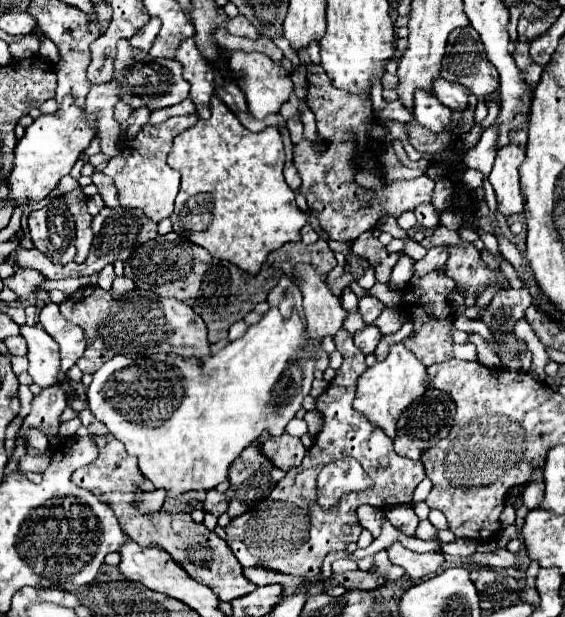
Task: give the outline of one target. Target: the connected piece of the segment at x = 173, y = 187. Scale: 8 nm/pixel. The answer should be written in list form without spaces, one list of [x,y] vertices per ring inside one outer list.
[[[196,113],[186,115],[186,117],[170,117],[168,121],[156,125],[156,127],[144,125],[142,131],[136,135],[136,139],[122,139],[120,149],[126,157],[126,167],[122,173],[118,173],[114,177],[114,185],[118,189],[118,199],[120,199],[122,207],[144,209],[144,213],[148,217],[152,217],[154,221],[162,221],[172,215],[174,199],[180,189],[180,173],[168,167],[166,157],[172,149],[172,139],[180,131],[194,125],[194,121],[198,121]]]

